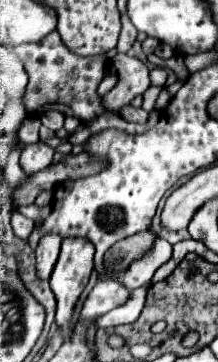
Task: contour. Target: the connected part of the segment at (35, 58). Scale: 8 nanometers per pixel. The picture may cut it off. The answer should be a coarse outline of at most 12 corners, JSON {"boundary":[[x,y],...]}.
{"boundary":[[60,33],[18,45],[28,115],[102,115],[108,55],[78,57]]}

